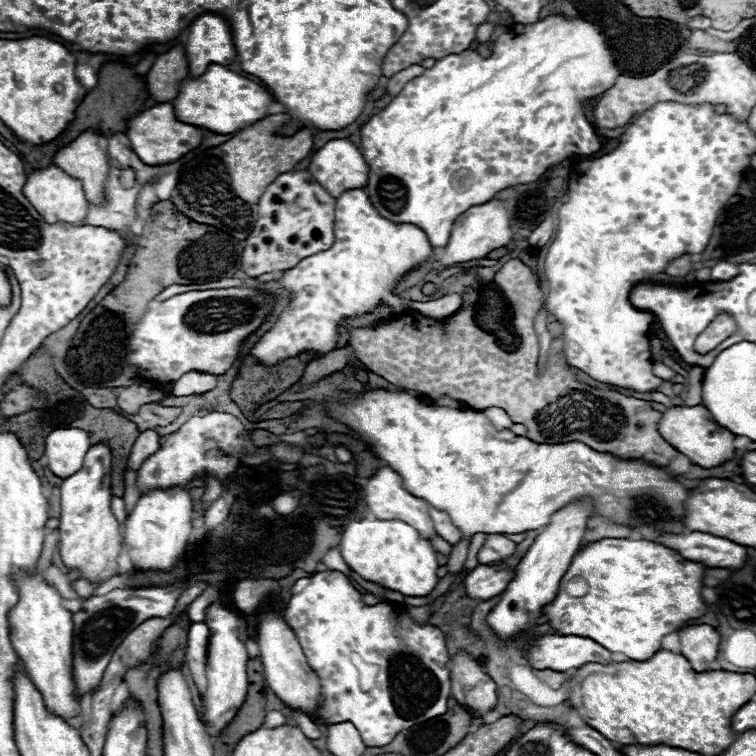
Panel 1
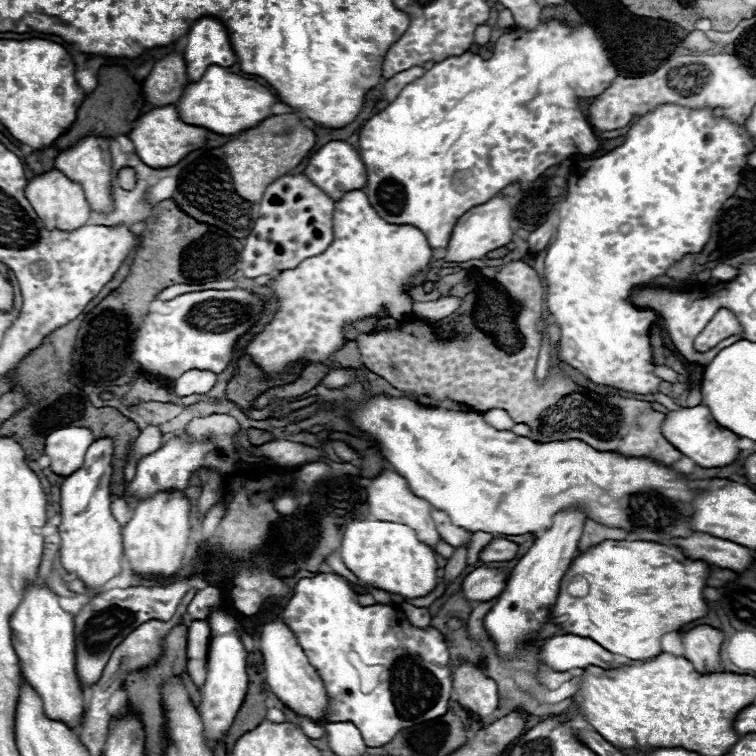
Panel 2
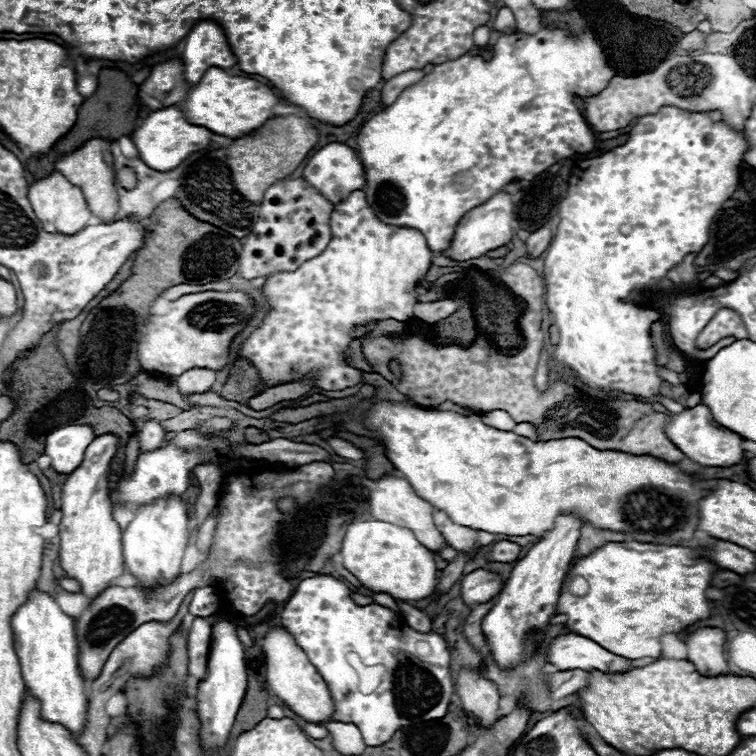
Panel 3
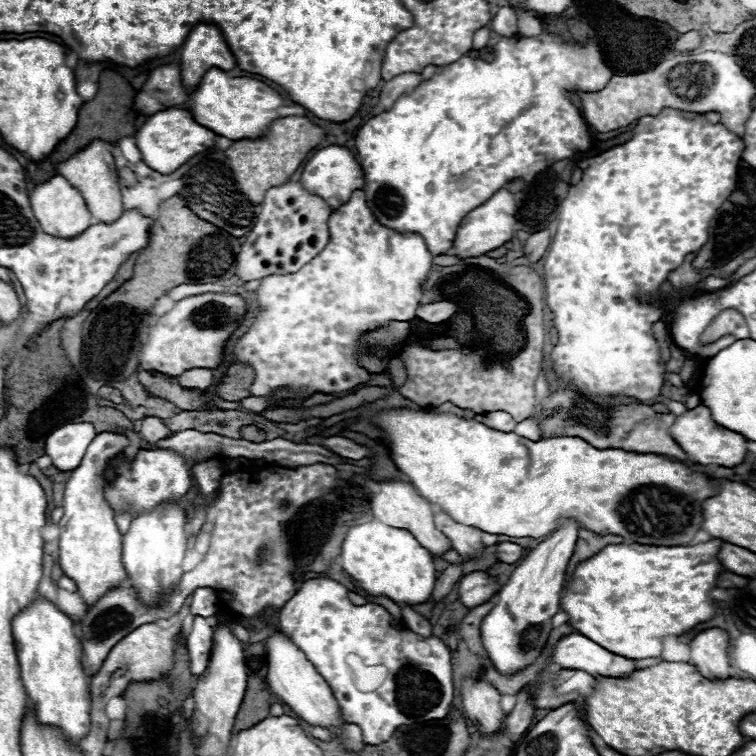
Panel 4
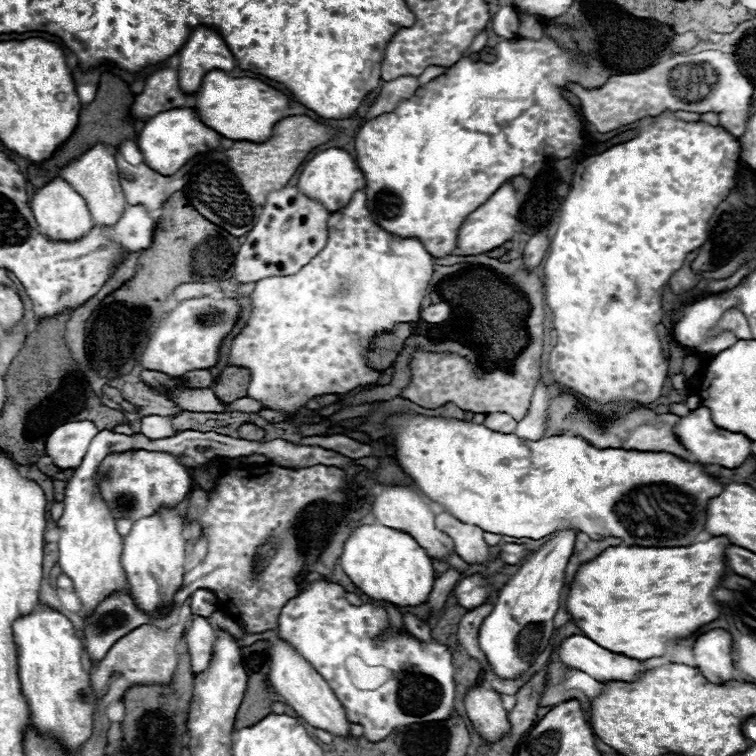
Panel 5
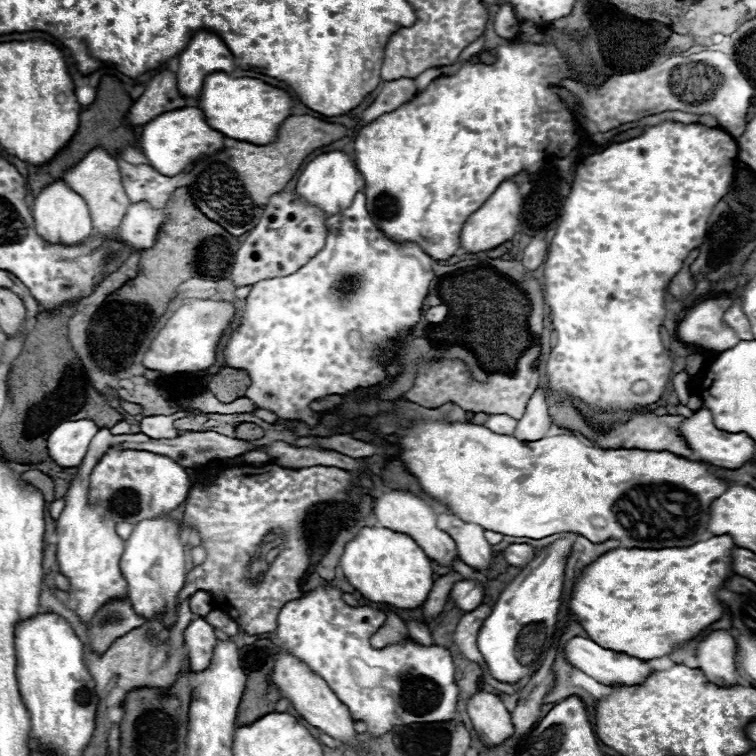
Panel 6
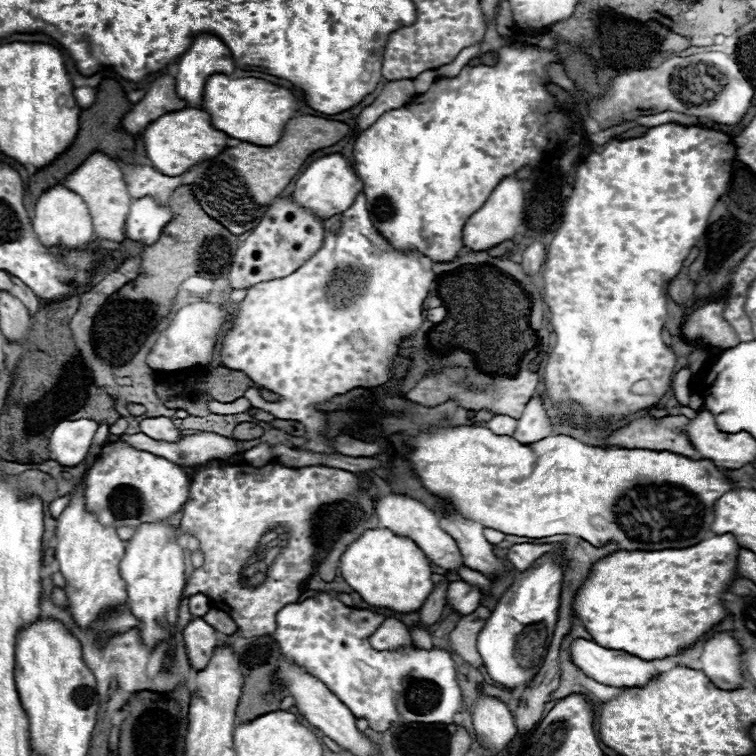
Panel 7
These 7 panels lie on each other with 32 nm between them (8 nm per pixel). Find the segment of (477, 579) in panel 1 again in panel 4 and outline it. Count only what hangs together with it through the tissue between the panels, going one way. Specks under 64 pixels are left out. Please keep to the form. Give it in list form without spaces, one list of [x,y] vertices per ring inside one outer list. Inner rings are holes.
[[[482,570],[463,576],[458,587],[458,598],[468,608],[488,602],[500,590],[498,580]]]

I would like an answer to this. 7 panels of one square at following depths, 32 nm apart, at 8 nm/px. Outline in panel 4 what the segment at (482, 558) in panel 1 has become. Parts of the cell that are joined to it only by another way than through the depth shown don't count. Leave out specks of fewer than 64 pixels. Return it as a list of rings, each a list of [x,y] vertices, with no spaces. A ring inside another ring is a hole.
[[[500,542],[496,544],[496,552],[494,552],[496,560],[506,562],[506,564],[514,564],[522,558],[522,546],[512,544],[512,542]]]

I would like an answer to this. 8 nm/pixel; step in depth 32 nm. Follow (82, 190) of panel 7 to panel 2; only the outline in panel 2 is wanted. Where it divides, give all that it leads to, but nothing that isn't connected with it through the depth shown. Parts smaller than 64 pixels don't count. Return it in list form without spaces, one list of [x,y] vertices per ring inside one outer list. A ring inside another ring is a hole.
[[[84,136],[74,146],[70,146],[68,150],[62,150],[56,156],[54,166],[58,170],[64,170],[64,174],[68,174],[68,178],[72,178],[74,182],[80,182],[84,196],[88,198],[88,204],[92,210],[110,212],[112,210],[112,196],[110,196],[112,164],[110,162],[112,162],[112,158],[110,158],[110,150],[108,150],[108,138]]]

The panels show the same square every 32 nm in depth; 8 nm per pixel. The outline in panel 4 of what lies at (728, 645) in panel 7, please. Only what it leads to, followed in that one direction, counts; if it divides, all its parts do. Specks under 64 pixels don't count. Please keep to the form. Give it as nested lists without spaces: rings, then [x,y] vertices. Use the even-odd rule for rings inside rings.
[[[722,628],[700,630],[690,640],[690,658],[698,672],[706,678],[728,678],[730,660],[728,660],[728,632]]]

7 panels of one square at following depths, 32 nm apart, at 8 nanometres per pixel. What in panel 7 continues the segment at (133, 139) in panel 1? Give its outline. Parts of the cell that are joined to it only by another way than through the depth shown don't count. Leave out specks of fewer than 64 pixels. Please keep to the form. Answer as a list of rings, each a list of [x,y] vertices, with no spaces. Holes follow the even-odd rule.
[[[184,108],[172,114],[164,114],[156,122],[150,122],[144,130],[142,140],[152,166],[166,176],[178,176],[196,162],[202,162],[204,158],[212,158],[212,154],[220,154],[220,150],[226,150],[228,136],[210,124],[210,118],[204,110]]]

